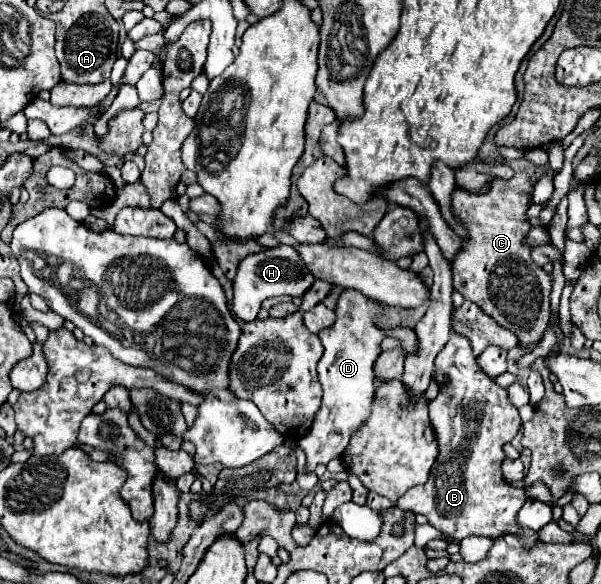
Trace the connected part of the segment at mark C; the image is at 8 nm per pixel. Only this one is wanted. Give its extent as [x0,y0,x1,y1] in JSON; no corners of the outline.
[452,173,550,347]

